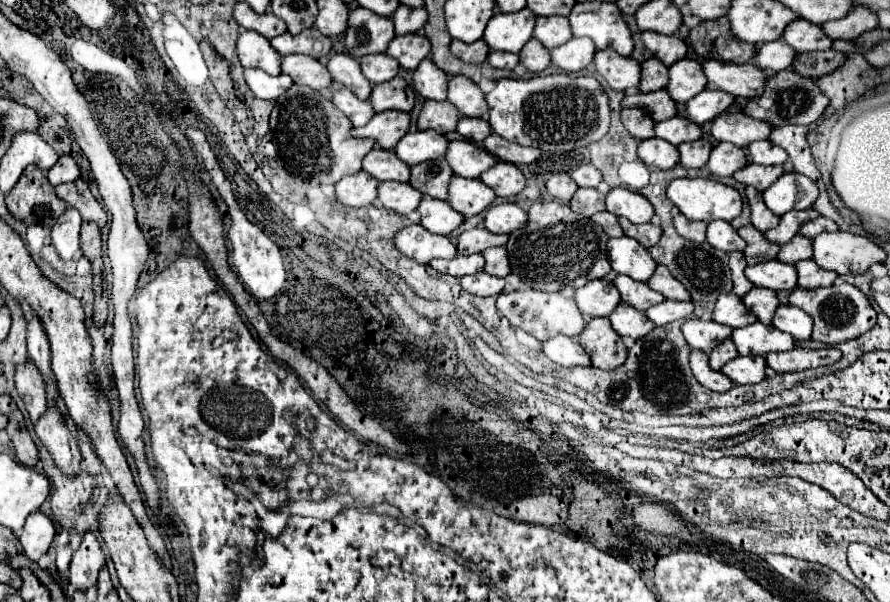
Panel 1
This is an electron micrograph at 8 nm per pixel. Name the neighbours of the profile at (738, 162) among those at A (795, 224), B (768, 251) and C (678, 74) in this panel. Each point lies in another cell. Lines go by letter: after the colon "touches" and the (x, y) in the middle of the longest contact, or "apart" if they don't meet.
A: apart
B: apart
C: apart

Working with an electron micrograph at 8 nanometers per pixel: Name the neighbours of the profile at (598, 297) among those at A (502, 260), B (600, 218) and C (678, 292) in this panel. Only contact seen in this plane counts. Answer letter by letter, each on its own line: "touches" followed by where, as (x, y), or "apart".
A: apart
B: apart
C: apart

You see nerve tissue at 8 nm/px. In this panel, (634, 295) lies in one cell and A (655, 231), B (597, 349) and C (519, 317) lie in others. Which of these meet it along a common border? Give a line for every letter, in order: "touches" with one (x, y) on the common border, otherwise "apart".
A: apart
B: apart
C: apart

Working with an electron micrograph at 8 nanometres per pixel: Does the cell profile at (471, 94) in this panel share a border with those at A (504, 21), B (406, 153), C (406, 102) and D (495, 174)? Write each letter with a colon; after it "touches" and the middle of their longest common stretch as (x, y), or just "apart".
A: apart
B: apart
C: apart
D: apart

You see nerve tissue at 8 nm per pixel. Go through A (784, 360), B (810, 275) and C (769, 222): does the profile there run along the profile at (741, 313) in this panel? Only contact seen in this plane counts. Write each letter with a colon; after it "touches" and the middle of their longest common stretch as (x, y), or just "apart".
A: apart
B: apart
C: apart

